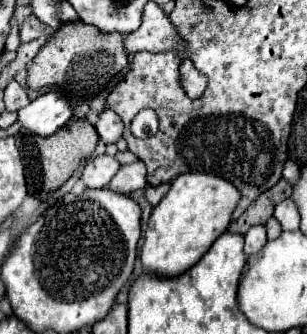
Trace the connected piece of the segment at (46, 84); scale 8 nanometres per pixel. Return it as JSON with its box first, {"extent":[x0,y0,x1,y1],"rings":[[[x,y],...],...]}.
{"extent":[28,21,128,99],"rings":[[[82,21],[64,23],[34,57],[32,67],[28,69],[28,87],[56,89],[68,99],[88,99],[106,91],[106,85],[110,85],[114,75],[126,67],[128,55],[118,33],[102,35],[100,29]]]}

